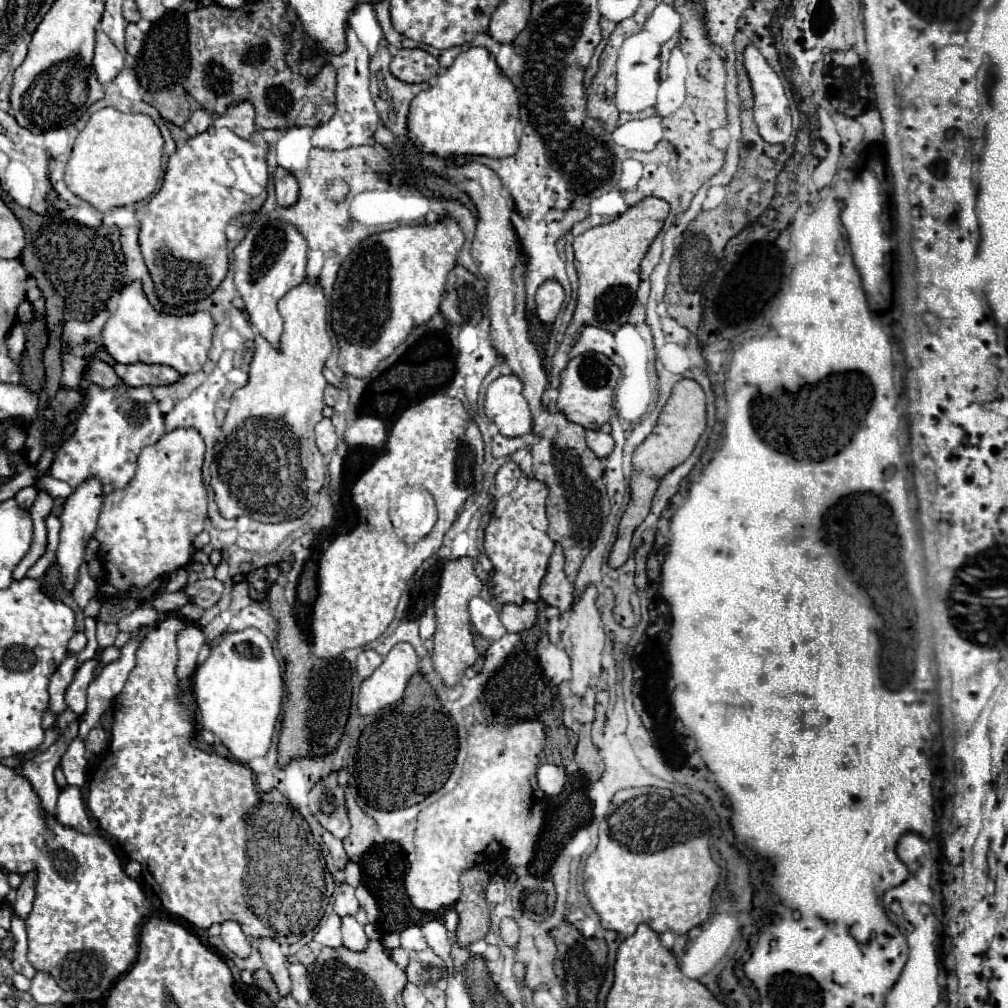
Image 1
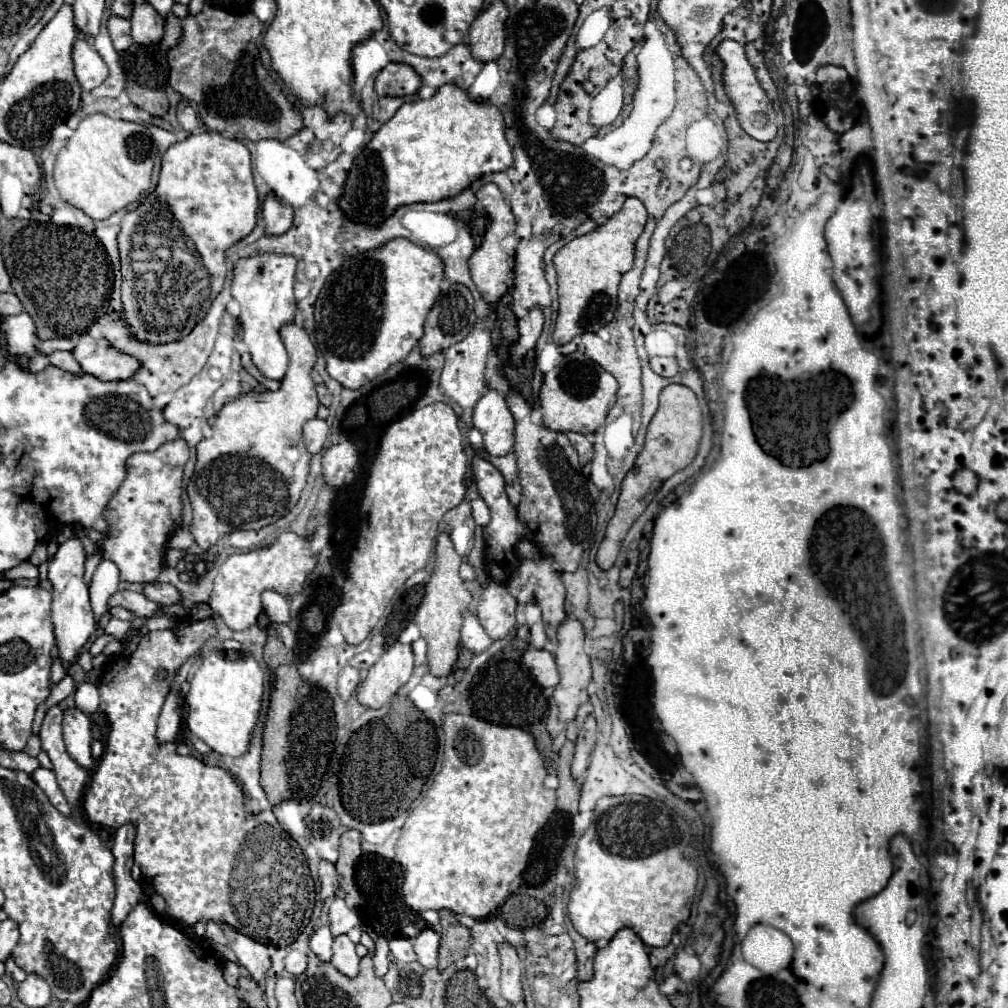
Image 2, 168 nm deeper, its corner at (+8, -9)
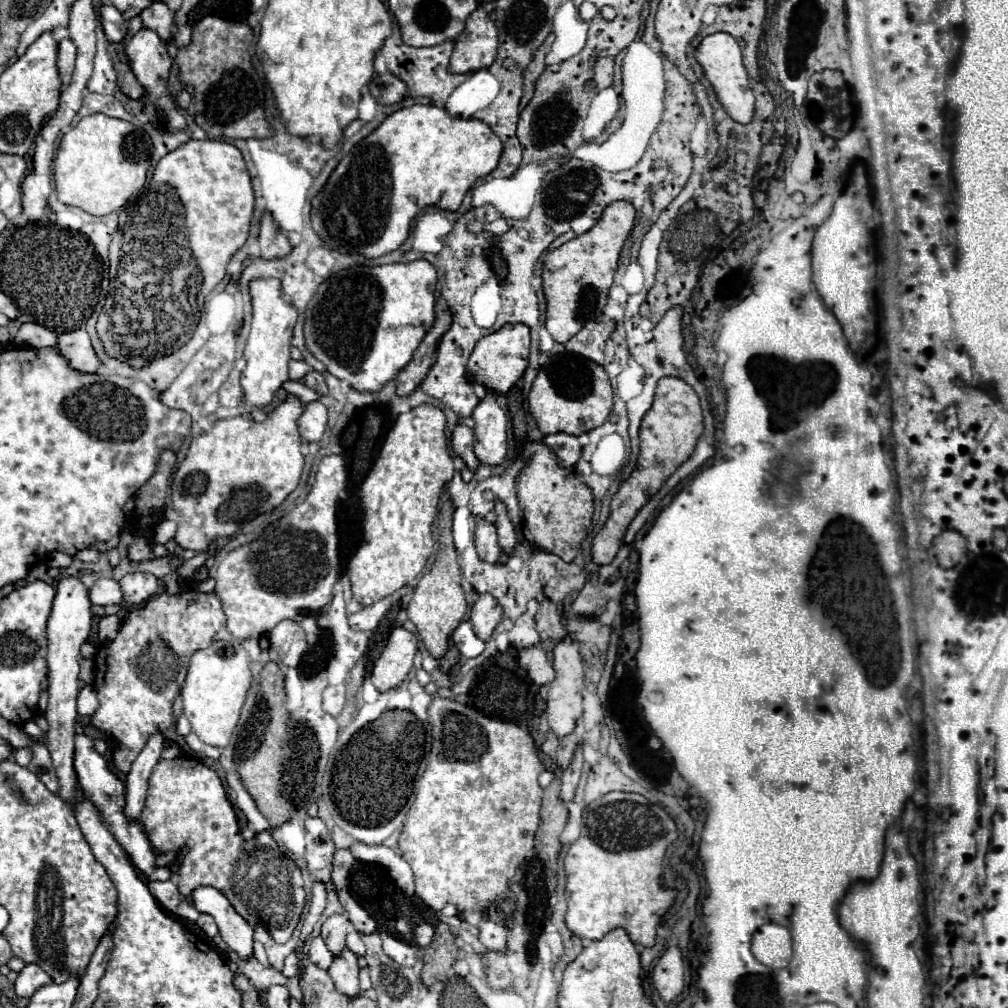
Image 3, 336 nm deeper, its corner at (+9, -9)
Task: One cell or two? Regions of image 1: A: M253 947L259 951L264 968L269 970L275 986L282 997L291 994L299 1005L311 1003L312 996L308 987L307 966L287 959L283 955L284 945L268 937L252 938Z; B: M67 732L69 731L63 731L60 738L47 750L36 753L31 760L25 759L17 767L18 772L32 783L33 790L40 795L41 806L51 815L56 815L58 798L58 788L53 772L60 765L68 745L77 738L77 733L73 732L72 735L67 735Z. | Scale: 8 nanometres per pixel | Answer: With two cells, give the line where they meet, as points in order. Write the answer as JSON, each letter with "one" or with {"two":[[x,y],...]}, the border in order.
{"A":{"two":[[291,960],[287,966],[290,993]]},"B":"one"}

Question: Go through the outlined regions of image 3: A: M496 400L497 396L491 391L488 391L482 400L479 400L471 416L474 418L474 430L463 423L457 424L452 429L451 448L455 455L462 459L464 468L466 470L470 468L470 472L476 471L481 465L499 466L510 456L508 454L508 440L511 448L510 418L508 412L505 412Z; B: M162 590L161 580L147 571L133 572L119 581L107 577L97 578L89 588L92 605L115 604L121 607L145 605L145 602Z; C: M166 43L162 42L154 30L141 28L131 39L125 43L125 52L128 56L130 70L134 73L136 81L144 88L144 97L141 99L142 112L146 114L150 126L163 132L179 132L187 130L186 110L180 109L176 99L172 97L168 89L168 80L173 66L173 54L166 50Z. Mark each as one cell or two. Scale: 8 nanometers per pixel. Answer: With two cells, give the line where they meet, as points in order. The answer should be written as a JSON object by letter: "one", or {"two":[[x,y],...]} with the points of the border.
{"A":{"two":[[473,430],[473,454],[481,464]]},"B":{"two":[[118,581],[118,587],[122,592],[119,605]]},"C":"one"}

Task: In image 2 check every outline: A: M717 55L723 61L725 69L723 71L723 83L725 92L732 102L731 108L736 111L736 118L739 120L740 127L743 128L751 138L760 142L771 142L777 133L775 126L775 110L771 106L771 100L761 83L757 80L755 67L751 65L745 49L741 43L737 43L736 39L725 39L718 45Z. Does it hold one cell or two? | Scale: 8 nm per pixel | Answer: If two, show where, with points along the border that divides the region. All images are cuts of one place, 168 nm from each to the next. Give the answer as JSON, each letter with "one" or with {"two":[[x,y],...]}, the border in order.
{"A":"one"}

